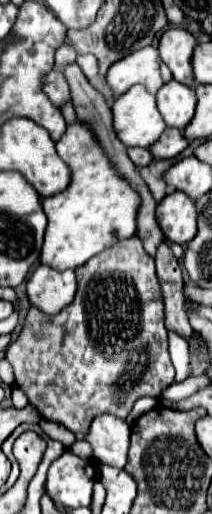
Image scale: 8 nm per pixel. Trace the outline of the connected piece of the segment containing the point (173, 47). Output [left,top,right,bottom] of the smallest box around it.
[160,27,196,87]

